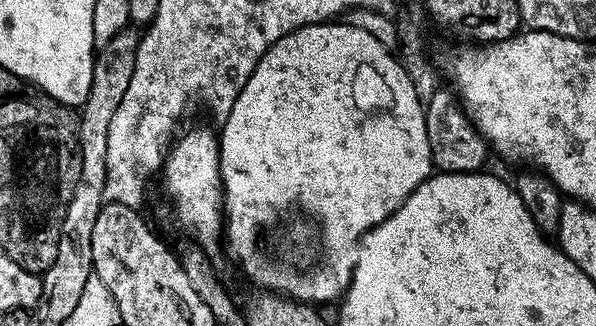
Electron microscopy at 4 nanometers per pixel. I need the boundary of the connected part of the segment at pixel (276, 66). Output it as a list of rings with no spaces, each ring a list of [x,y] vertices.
[[[325,22],[322,24],[307,24],[304,28],[295,28],[288,36],[278,38],[278,42],[274,42],[274,46],[270,46],[270,50],[266,50],[266,54],[262,54],[262,58],[258,62],[258,66],[254,70],[254,74],[250,74],[250,78],[246,82],[246,86],[242,86],[242,94],[238,94],[238,102],[234,102],[234,110],[230,110],[230,118],[222,121],[222,127],[219,129],[218,139],[220,141],[220,183],[224,189],[224,207],[222,209],[222,232],[228,235],[228,244],[232,247],[234,255],[240,259],[240,264],[244,267],[244,272],[256,284],[265,284],[267,291],[272,294],[279,294],[289,300],[295,300],[301,304],[309,306],[321,306],[320,304],[328,304],[339,301],[344,293],[348,291],[348,284],[352,281],[352,268],[356,264],[356,245],[368,229],[378,226],[390,214],[394,214],[394,210],[398,210],[398,206],[402,202],[406,202],[406,198],[410,198],[410,194],[420,185],[423,180],[427,180],[433,175],[434,165],[432,155],[430,154],[430,138],[426,138],[426,118],[424,117],[424,104],[422,97],[415,93],[415,82],[407,76],[406,70],[401,66],[399,59],[391,51],[388,51],[374,38],[373,34],[368,34],[364,29],[356,29],[352,25],[345,22]]]

